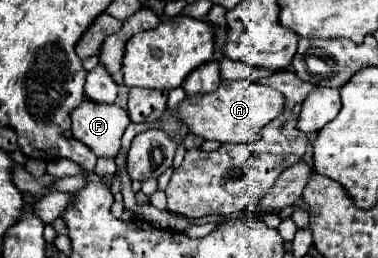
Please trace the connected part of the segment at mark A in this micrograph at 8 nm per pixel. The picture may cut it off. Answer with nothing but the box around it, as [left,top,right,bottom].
[176,80,286,144]

